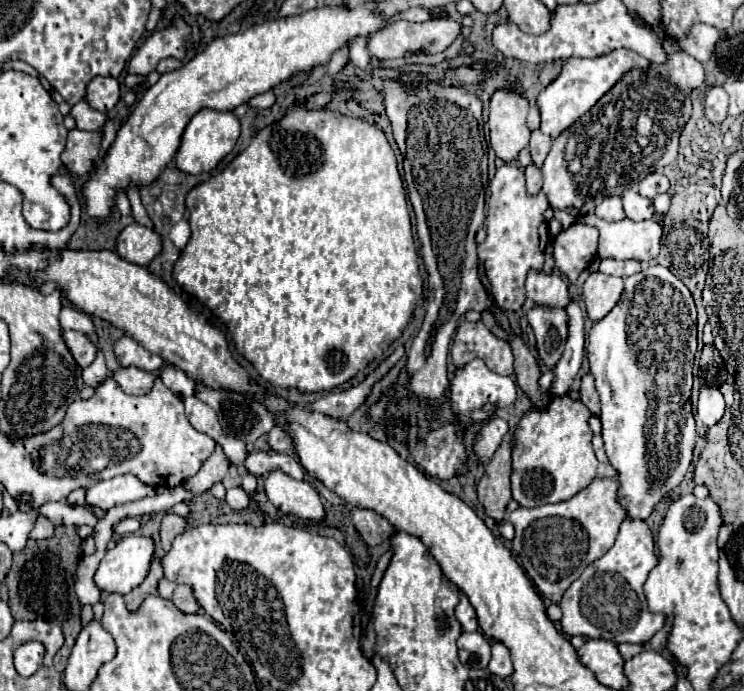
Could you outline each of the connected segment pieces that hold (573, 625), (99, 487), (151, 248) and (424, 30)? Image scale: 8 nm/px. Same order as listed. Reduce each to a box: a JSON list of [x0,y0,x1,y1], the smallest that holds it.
[[560,522,664,644],[86,474,160,510],[116,224,162,266],[368,18,462,60]]

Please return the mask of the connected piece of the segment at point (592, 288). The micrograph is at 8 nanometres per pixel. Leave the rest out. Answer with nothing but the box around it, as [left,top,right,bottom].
[582,272,624,322]

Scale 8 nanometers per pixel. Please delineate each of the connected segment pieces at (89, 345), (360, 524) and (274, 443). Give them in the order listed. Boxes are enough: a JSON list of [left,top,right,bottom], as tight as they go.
[[64,330,98,368],[352,508,396,546],[268,424,292,452]]

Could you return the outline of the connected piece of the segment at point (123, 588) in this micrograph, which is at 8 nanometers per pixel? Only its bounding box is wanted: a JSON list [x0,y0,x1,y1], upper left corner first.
[94,534,154,594]

